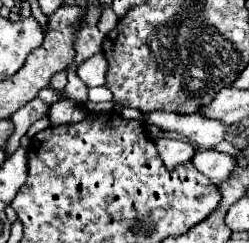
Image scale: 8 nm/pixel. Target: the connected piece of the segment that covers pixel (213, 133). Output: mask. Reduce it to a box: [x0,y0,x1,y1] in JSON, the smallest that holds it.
[144,111,230,149]

